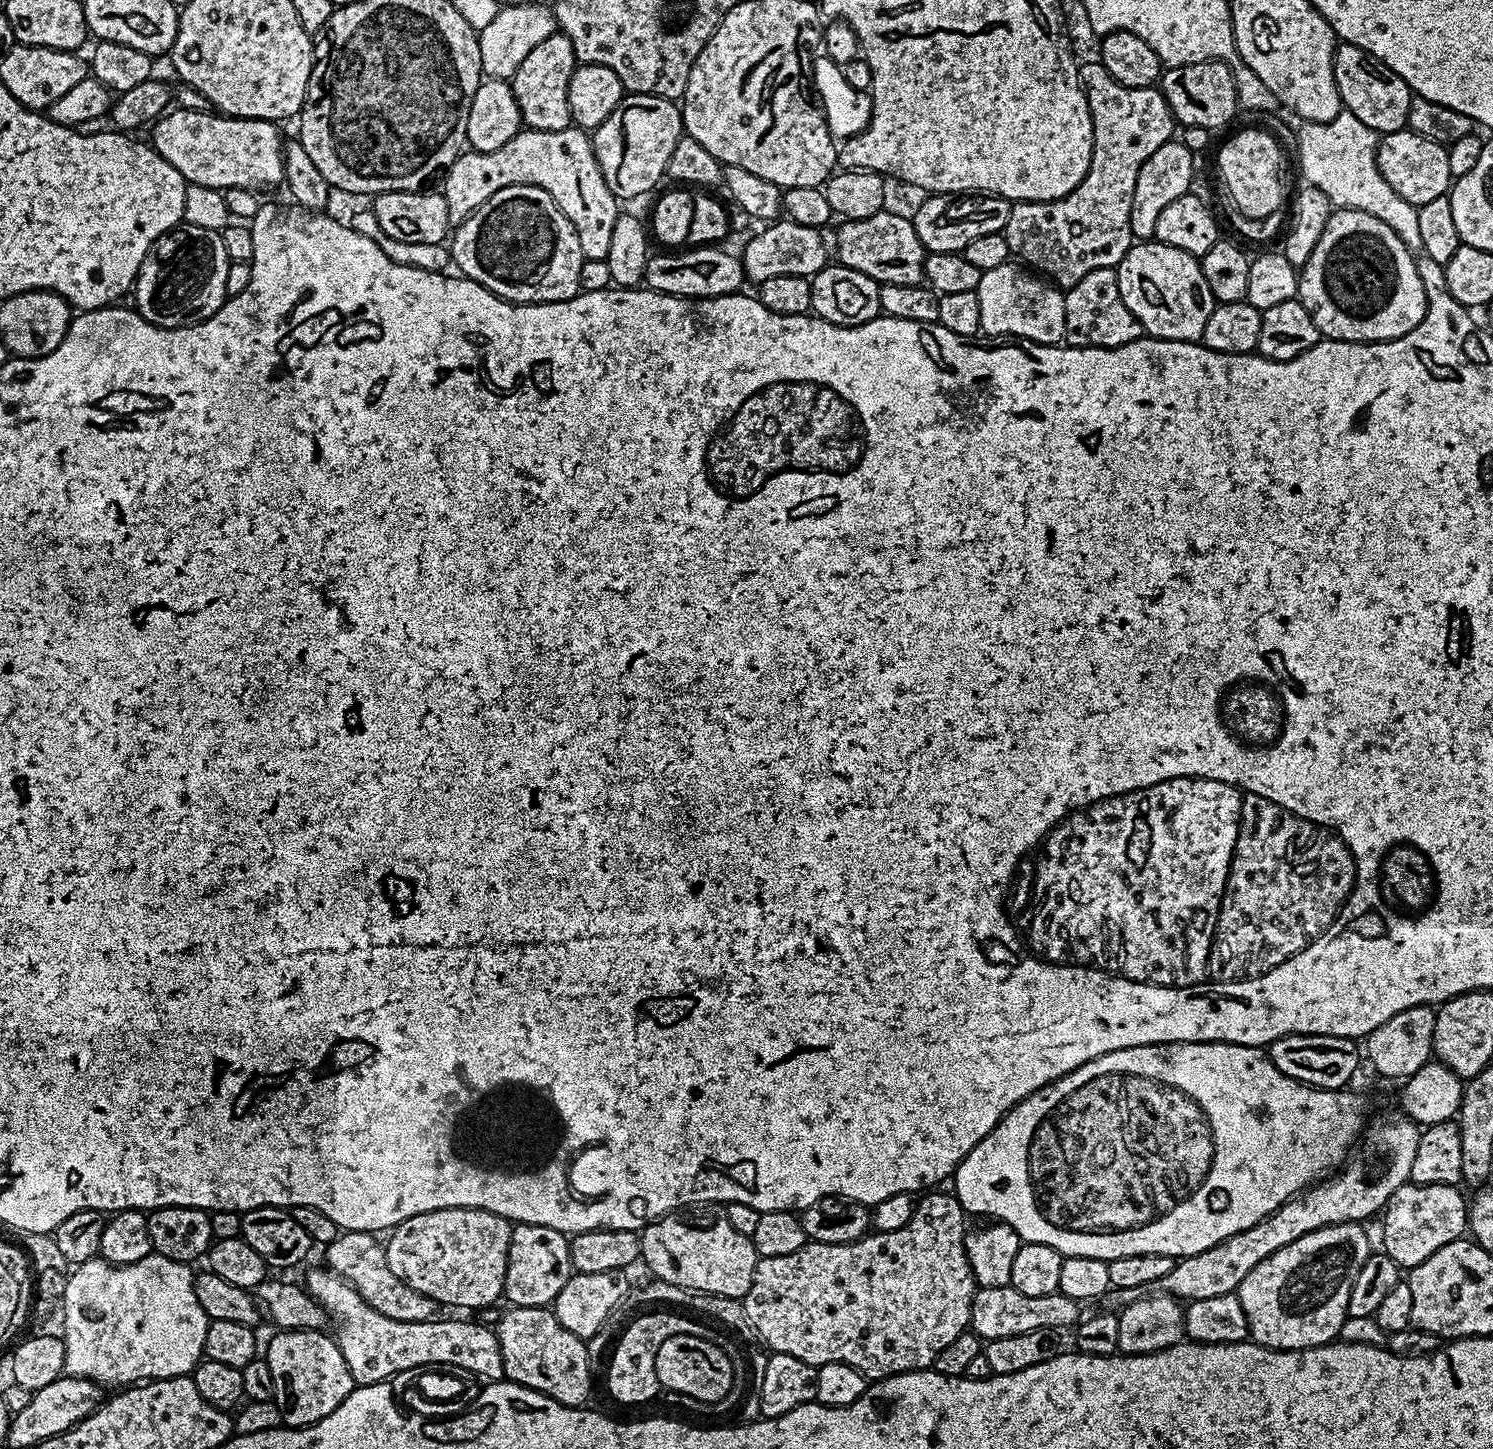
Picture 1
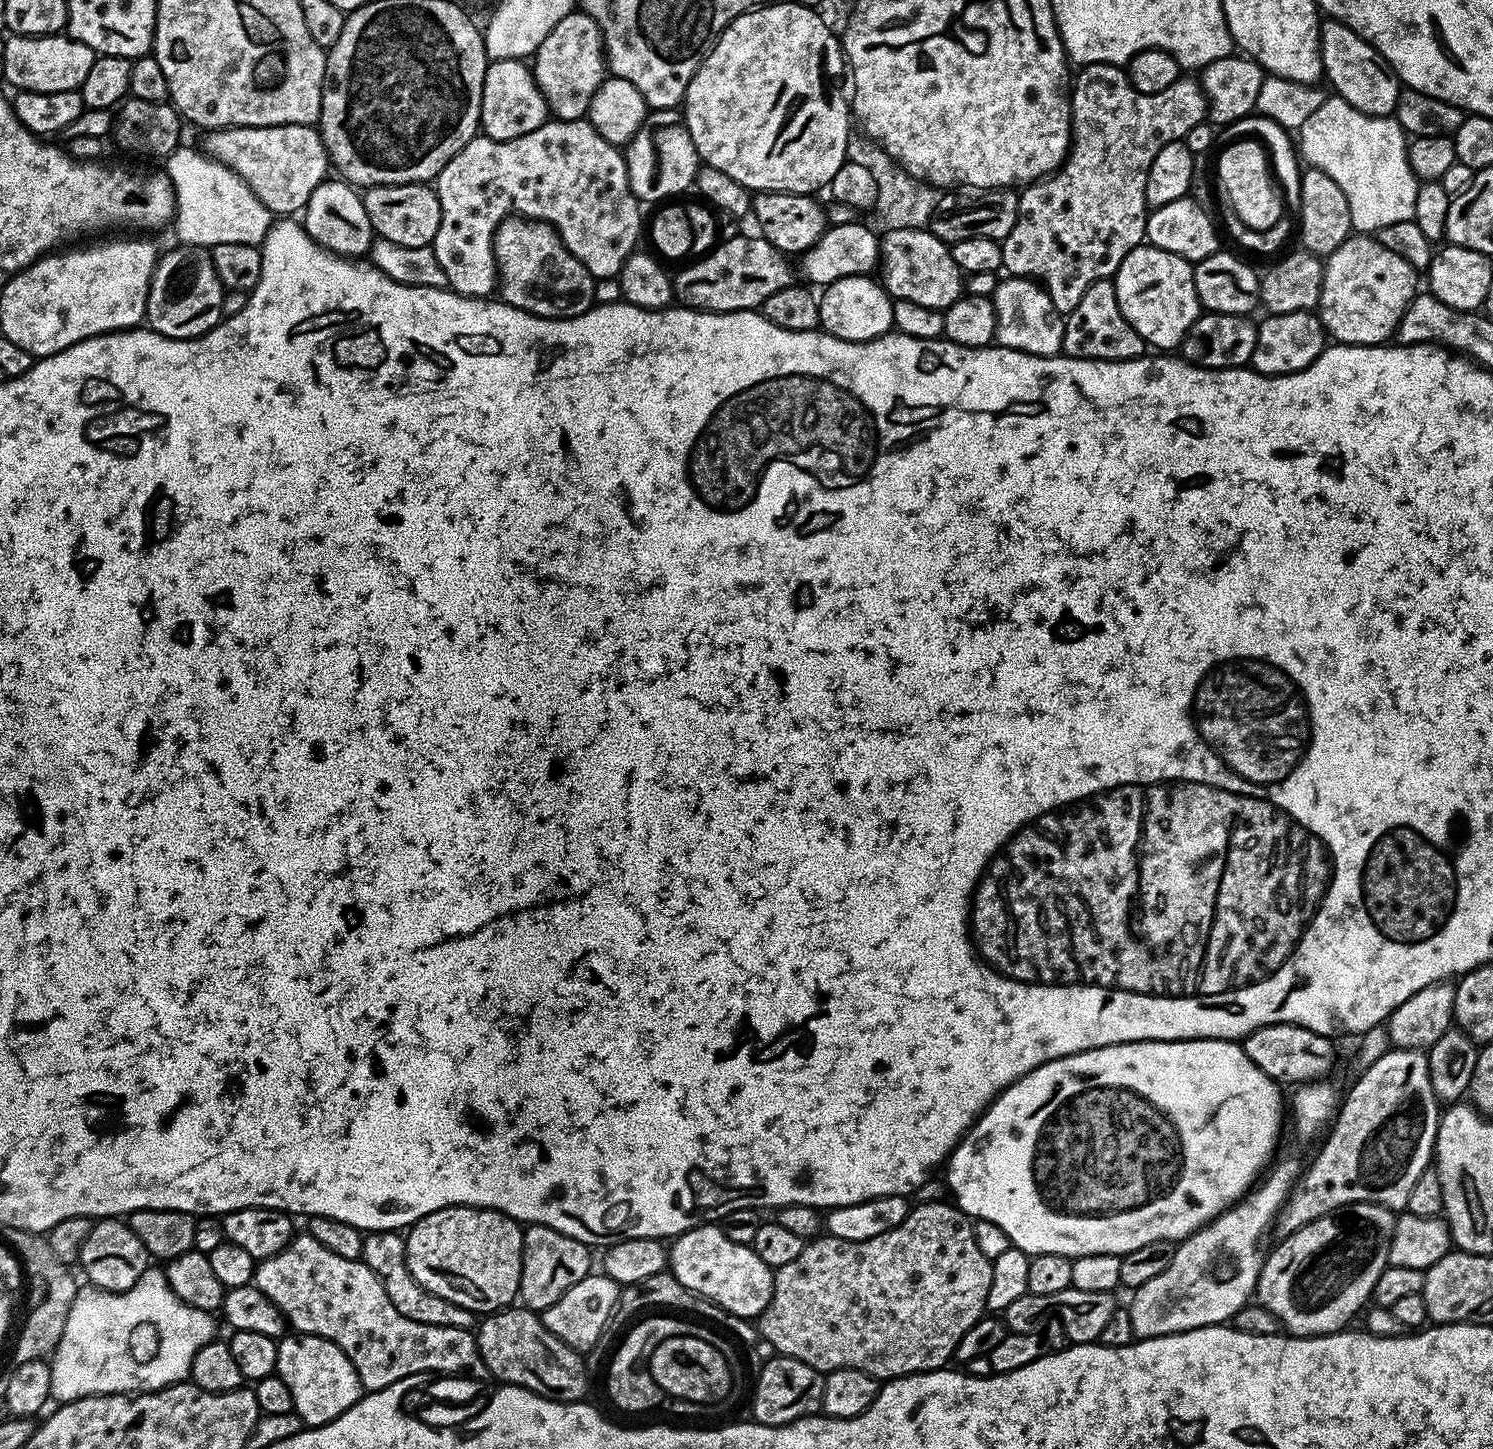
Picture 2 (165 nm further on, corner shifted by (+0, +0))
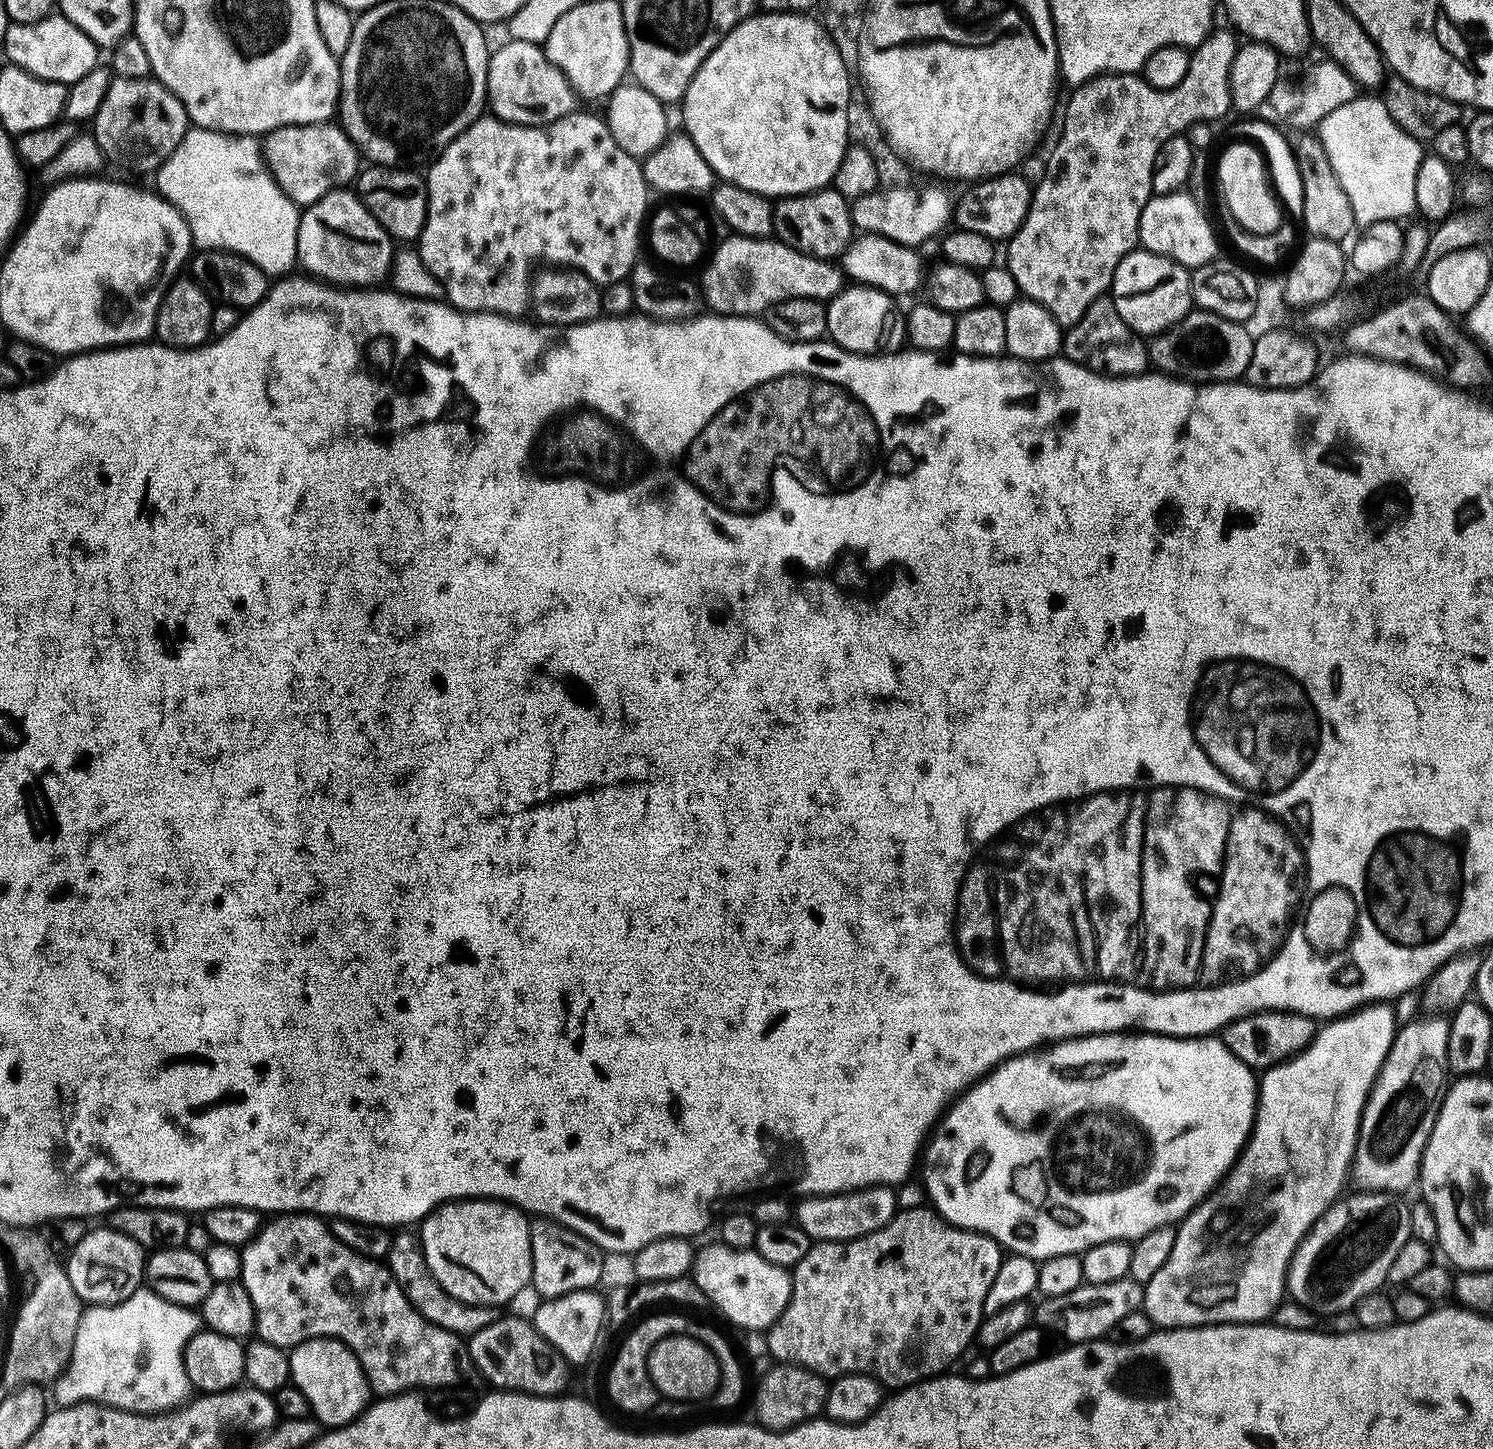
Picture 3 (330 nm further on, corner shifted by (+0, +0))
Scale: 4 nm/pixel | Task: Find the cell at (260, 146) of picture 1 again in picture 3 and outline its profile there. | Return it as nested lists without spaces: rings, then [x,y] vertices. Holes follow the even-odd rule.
[[[332,122],[291,124],[285,128],[275,128],[263,137],[262,151],[276,185],[297,206],[313,204],[328,192],[351,185],[362,168],[362,156],[356,143]]]

